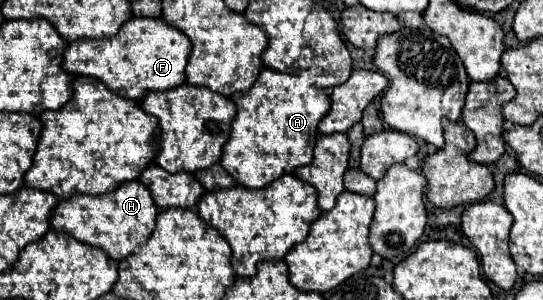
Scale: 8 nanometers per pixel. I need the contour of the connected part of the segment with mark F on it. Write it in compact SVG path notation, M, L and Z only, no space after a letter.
M132 17L112 37L80 39L68 43L64 51L64 69L74 75L88 75L104 81L108 89L130 99L144 99L150 91L168 91L186 81L184 67L192 51L190 39L164 19Z

